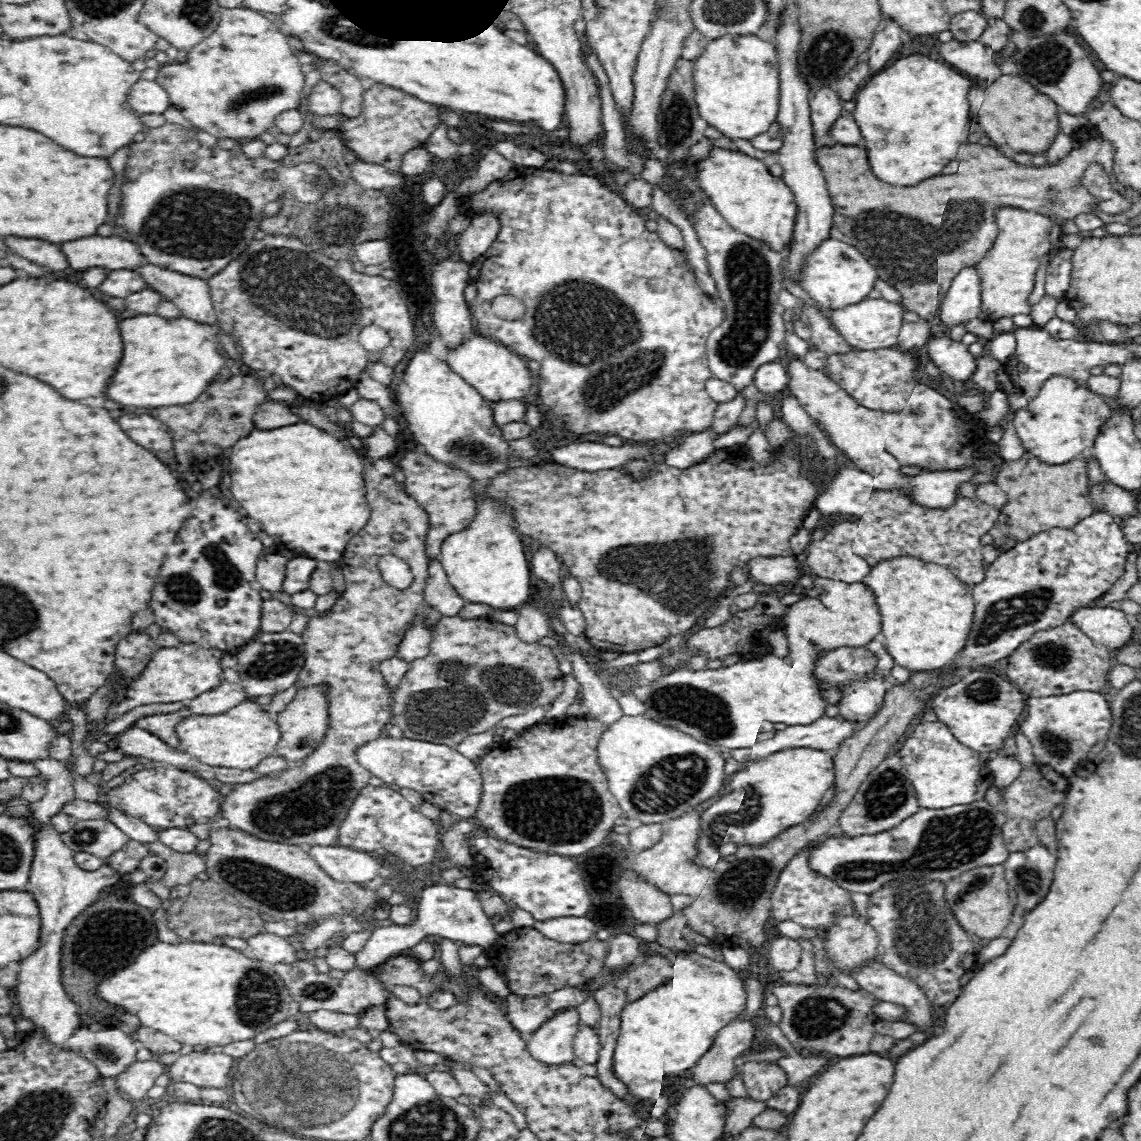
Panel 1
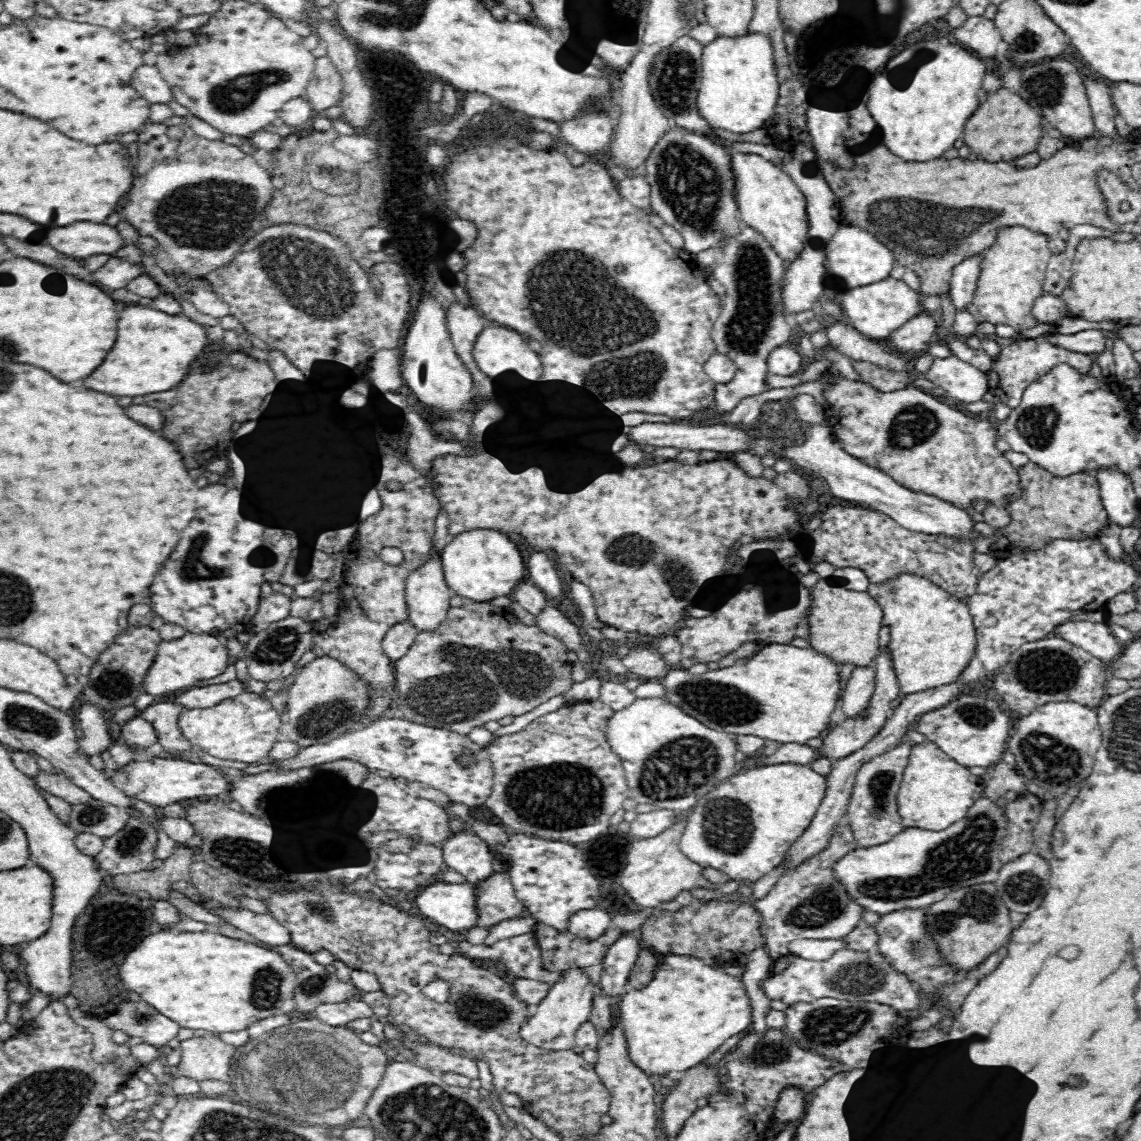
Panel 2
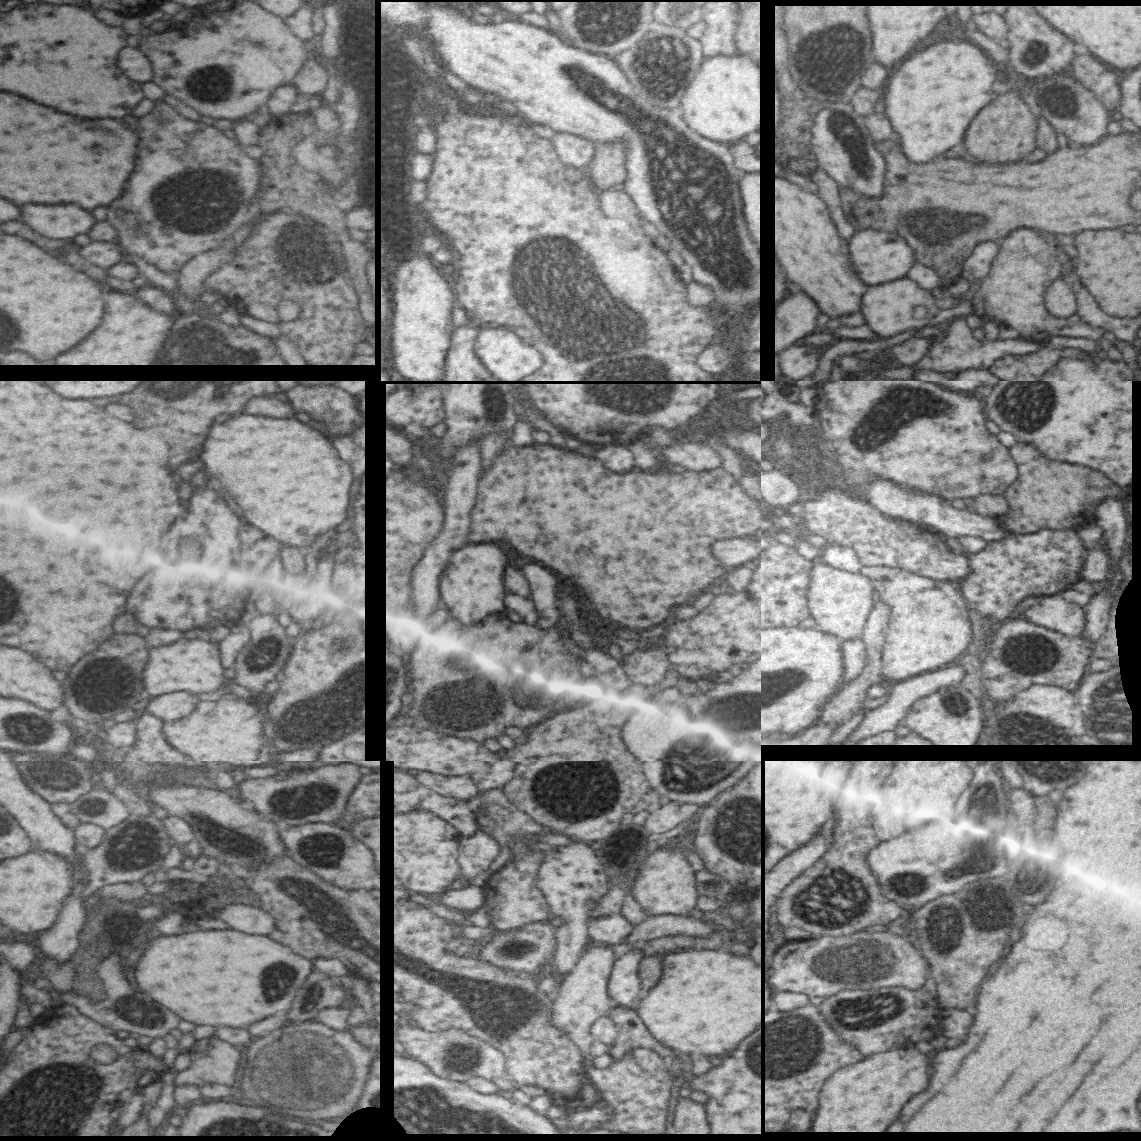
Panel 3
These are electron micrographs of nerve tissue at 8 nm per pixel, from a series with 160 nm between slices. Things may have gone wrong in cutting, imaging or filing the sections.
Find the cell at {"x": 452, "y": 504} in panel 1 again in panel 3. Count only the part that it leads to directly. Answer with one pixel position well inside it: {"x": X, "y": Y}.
{"x": 637, "y": 543}

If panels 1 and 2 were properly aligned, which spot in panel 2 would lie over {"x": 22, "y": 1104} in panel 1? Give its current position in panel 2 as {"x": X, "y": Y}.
{"x": 27, "y": 1090}

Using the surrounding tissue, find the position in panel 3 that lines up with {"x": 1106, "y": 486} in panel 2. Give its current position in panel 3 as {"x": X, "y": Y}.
{"x": 1090, "y": 468}

